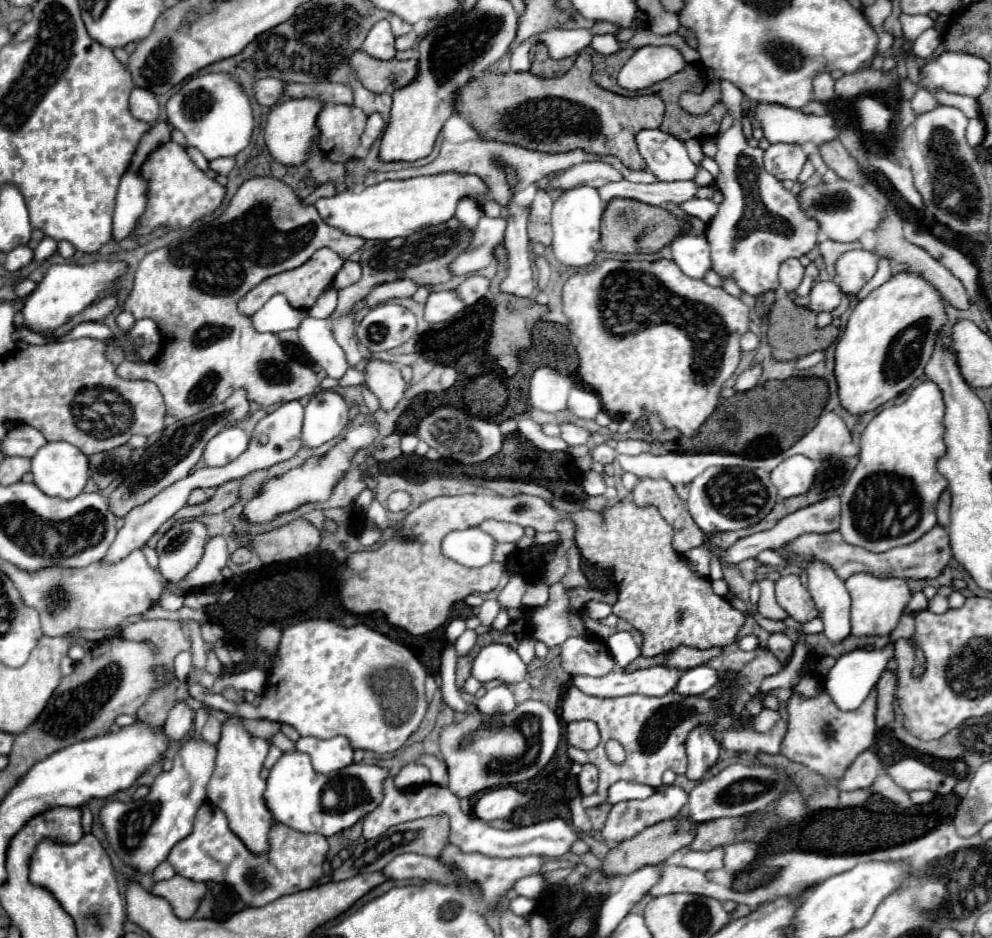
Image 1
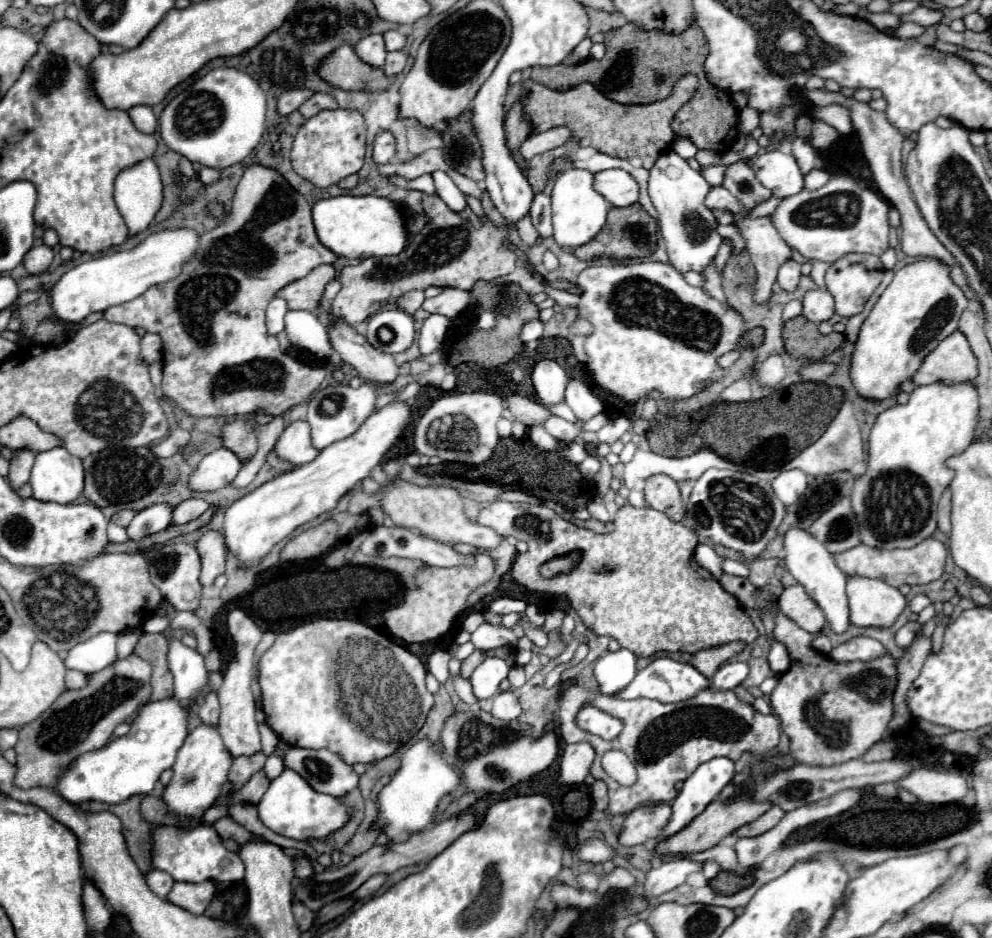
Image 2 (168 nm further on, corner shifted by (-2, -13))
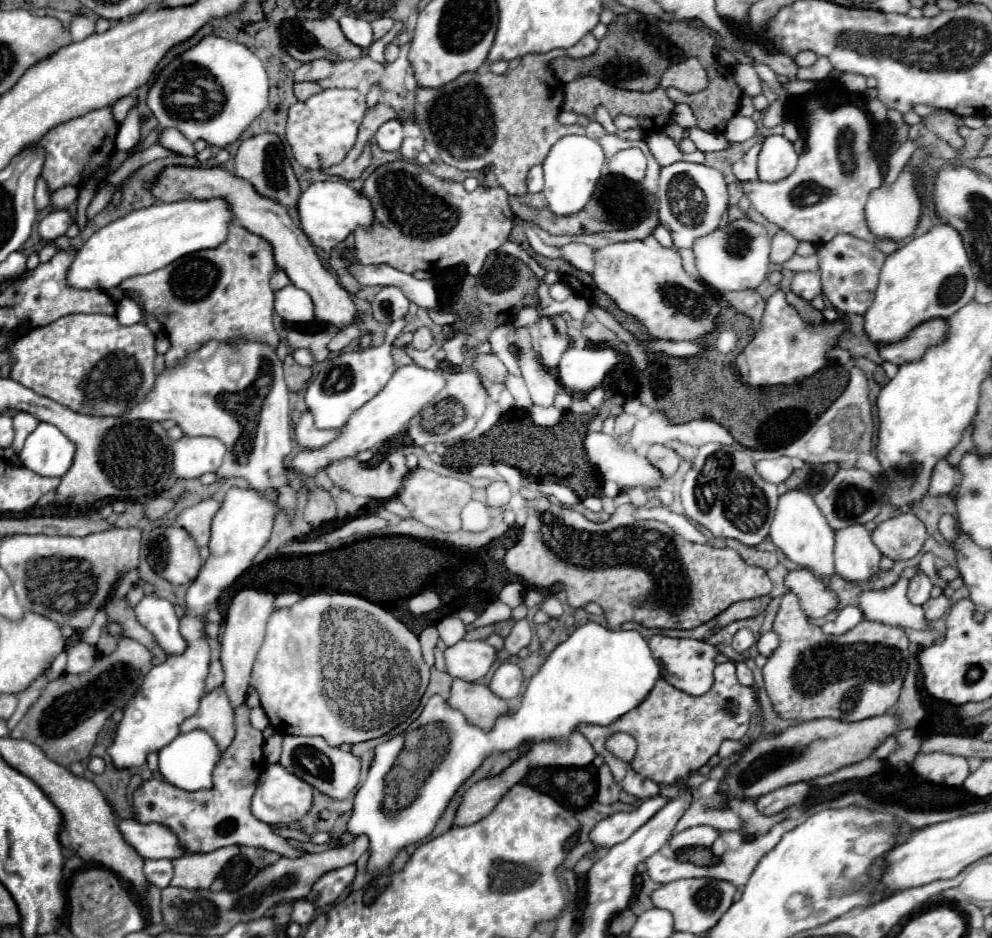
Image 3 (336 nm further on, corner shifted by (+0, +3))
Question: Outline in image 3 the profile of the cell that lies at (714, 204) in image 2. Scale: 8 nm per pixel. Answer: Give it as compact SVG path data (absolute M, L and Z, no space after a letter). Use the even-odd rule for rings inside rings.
M811 98L805 106L807 110L807 148L805 154L799 158L797 170L779 182L735 182L743 194L749 198L751 206L763 214L769 222L777 224L779 228L783 228L785 232L789 232L791 236L795 236L797 240L807 240L813 244L827 244L829 240L833 240L833 236L837 234L853 234L857 238L869 240L869 242L877 242L877 236L869 230L867 226L867 218L865 218L865 204L867 198L873 190L881 188L883 184L883 174L879 170L879 164L871 152L871 122L867 118L867 114L863 110L859 110L853 104L841 104L837 108L827 106L821 102L821 98ZM841 140L849 142L849 148L853 148L853 164L855 170L851 174L847 174L843 170L843 162L839 158L841 154Z

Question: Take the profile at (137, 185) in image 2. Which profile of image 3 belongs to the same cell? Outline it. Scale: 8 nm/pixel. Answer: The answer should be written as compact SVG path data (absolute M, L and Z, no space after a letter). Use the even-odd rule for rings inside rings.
M133 108L133 112L129 112L129 116L127 116L127 118L121 122L121 126L119 126L115 150L127 152L129 156L133 156L133 154L137 152L139 144L141 144L141 134L139 134L139 112L137 112L137 108Z

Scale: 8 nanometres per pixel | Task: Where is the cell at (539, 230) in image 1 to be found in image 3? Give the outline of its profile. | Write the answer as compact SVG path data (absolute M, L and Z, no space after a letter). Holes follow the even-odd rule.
M537 164L531 168L531 172L527 176L527 188L531 194L543 192L543 164Z

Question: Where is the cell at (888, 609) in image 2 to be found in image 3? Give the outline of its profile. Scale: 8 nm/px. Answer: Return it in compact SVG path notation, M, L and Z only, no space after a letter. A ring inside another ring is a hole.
M865 526L835 532L835 570L851 584L863 584L877 578L881 570L881 552L877 552L869 536L871 532L867 532Z

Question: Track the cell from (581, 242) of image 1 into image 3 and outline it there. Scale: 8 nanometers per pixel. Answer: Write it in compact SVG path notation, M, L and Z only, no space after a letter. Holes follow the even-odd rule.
M563 136L547 154L543 162L545 172L545 200L555 216L575 216L591 200L599 178L603 176L605 156L597 140L587 136Z

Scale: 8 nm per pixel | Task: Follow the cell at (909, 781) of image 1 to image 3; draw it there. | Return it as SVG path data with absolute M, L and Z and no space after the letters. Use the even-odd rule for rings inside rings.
M941 752L917 754L913 770L933 784L947 784L947 786L963 786L965 778L969 776L969 766L965 758Z

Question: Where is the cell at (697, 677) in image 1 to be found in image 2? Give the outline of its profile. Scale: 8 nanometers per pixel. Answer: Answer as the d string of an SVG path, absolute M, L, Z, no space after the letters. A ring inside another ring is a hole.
M727 662L723 664L717 674L711 678L713 690L733 690L737 684L741 684L749 674L749 666L745 662Z

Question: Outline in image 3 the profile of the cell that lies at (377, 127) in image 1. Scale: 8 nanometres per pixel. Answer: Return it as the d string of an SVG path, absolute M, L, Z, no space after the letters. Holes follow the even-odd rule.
M389 120L383 126L379 126L377 134L375 134L375 142L379 144L381 150L385 152L395 152L399 150L401 142L403 142L403 128L399 120Z

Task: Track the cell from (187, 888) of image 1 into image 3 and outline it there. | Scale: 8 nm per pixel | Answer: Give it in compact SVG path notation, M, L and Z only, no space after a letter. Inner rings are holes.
M239 846L217 848L207 854L187 854L183 858L173 860L173 886L181 886L187 890L209 888L223 866L239 854Z

